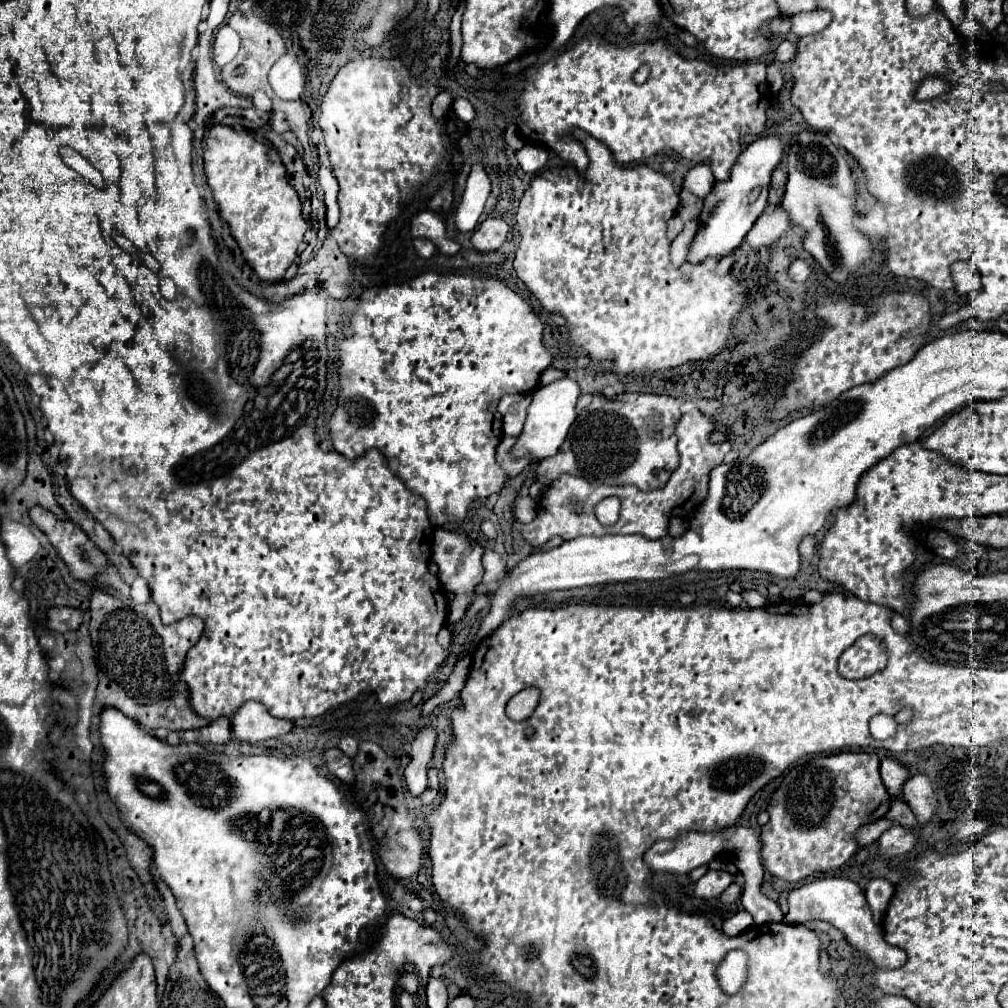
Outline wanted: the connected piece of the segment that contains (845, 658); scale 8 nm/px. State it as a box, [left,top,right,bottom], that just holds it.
[839,635,887,679]

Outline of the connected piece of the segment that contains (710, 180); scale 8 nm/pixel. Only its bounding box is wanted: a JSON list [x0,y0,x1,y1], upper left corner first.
[683,163,715,199]

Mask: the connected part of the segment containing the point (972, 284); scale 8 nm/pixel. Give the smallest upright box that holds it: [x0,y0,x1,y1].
[953,263,982,293]

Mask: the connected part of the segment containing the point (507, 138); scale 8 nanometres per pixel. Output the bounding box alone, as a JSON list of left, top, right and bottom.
[504,125,525,151]

